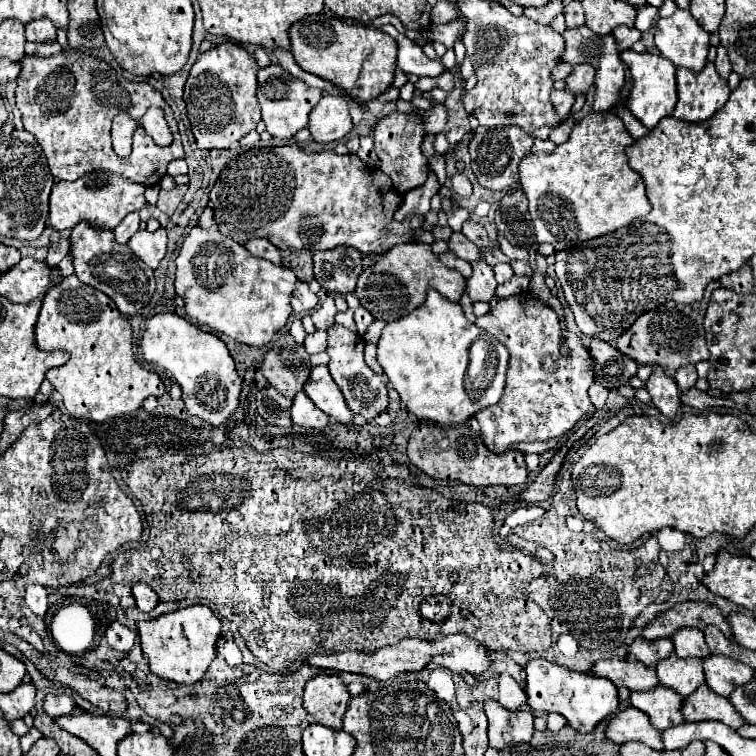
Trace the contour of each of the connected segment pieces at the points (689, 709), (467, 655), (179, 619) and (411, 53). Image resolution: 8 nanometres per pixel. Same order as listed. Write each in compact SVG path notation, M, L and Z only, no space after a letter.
M705 684L683 698L683 718L687 722L701 722L701 720L719 720L729 728L737 730L745 724L745 720L735 712L735 708L727 702L727 698L715 694Z
M453 634L453 636L445 636L441 640L435 640L435 642L425 642L421 638L405 638L399 644L379 648L371 654L365 654L365 652L315 654L315 656L307 658L307 664L337 670L337 672L357 672L357 674L365 674L365 676L371 676L377 680L389 680L401 672L417 672L417 670L425 668L427 664L445 666L457 674L465 674L465 672L481 674L489 668L489 658L487 658L487 650L481 644L477 644L473 638L469 638L465 634Z
M205 604L181 608L177 612L161 614L149 622L137 622L141 650L149 660L153 674L173 680L177 684L195 684L203 678L205 670L215 658L215 644L221 634L221 622Z
M385 24L381 26L383 32L387 32L389 36L395 38L395 42L399 44L399 54L397 54L397 68L401 68L403 72L409 72L409 74L415 74L415 76L439 76L445 66L441 64L439 58L435 60L429 60L423 52L423 48L409 40L405 34L397 32L391 24Z

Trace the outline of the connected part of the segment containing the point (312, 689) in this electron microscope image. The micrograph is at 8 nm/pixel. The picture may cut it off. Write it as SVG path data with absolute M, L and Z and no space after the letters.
M317 674L303 690L303 708L323 726L339 730L349 692L337 674Z

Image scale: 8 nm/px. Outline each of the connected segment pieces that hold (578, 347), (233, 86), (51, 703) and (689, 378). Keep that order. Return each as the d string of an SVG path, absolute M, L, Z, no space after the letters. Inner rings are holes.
M521 292L517 296L497 300L495 308L489 310L485 316L477 318L475 324L485 332L493 334L509 350L509 368L503 398L495 406L487 406L479 410L479 414L475 414L481 426L481 438L485 446L497 454L505 450L543 454L545 450L561 446L567 440L569 432L577 426L577 422L595 410L587 394L589 386L595 382L595 374L591 374L595 362L591 362L591 354L587 348L583 348L581 338L575 334L571 338L563 338L559 334L557 314L531 292ZM561 344L569 344L569 356L561 354Z
M221 42L213 46L209 52L201 54L197 62L191 66L189 78L185 82L185 104L187 104L187 114L191 122L191 130L195 134L197 146L199 148L229 148L233 142L239 142L247 132L255 130L257 122L261 120L261 110L257 104L257 72L259 66L255 58L239 44L235 42Z
M49 694L43 702L43 708L51 718L61 718L73 714L77 710L77 704L71 694Z
M683 366L683 368L679 368L679 370L675 372L673 378L675 378L679 390L681 390L681 392L687 392L687 390L693 388L695 382L697 382L697 370L695 370L695 366Z

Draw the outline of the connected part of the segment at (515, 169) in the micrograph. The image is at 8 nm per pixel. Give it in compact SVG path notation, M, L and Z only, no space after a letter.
M495 126L485 136L477 134L469 142L469 154L471 154L471 170L475 172L481 186L491 190L503 190L511 188L519 182L519 162L531 152L533 136L523 132L517 126Z

